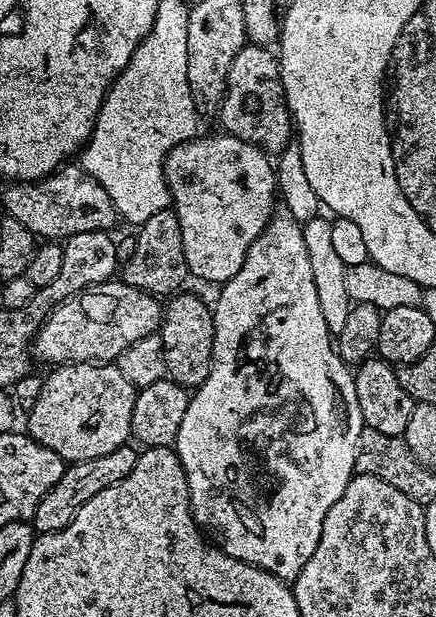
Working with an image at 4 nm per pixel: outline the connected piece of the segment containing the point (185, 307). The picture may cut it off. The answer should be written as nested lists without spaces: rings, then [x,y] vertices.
[[[178,292],[168,298],[169,305],[167,301],[163,309],[164,320],[159,336],[167,359],[168,380],[193,391],[205,382],[213,366],[215,323],[213,309],[205,306],[195,294],[185,292]]]

